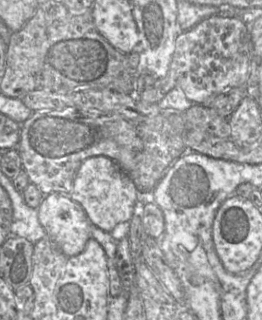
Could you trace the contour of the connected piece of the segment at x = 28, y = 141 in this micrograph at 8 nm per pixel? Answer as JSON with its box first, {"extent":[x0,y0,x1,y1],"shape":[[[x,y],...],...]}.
{"extent":[16,106,142,196],"shape":[[[71,106],[33,111],[21,124],[16,149],[30,182],[44,196],[52,192],[70,195],[75,174],[85,159],[105,156],[115,161],[121,169],[122,166],[131,167],[131,161],[142,150],[142,140],[136,131],[136,125],[120,115]]]}

